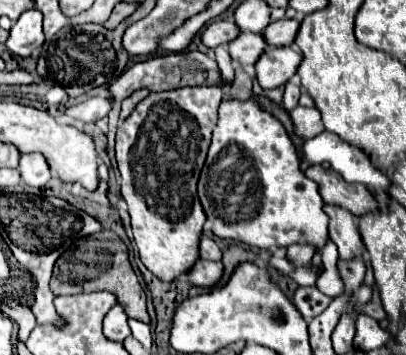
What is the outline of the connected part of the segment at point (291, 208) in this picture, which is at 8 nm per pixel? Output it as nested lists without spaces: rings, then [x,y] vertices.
[[[223,99],[219,105],[219,121],[213,129],[213,139],[209,155],[205,159],[201,177],[199,177],[199,201],[211,223],[211,231],[219,239],[229,239],[243,243],[247,247],[267,249],[289,247],[293,243],[313,245],[315,251],[321,251],[329,239],[327,223],[329,217],[323,211],[323,199],[319,195],[319,185],[305,177],[299,169],[297,149],[279,119],[267,111],[259,111],[253,99]]]

